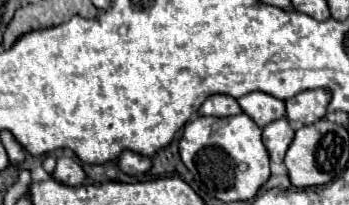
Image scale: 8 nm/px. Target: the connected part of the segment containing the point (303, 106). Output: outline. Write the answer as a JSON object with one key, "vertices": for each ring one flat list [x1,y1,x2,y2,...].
{"vertices":[[313,89,287,99,287,119,301,121,305,125,315,123,327,115,327,101,331,101,331,93,327,89]]}

